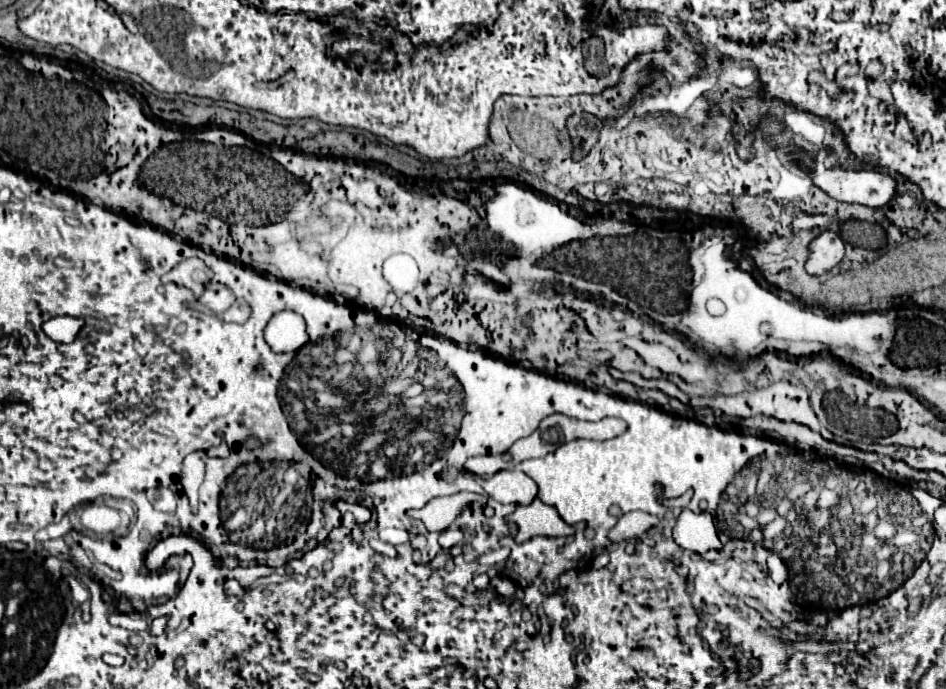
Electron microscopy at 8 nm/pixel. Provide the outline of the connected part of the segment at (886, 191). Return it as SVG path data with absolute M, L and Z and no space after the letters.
M804 156L794 158L792 162L802 172L806 172L820 190L824 190L828 196L832 196L840 202L854 202L854 204L862 204L862 206L868 206L868 208L884 208L896 196L898 182L890 174L882 174L882 172L876 172L876 170L846 170L846 168L840 168L840 166L834 166L834 168L828 168L828 170L816 170L816 168L812 168L804 162Z

